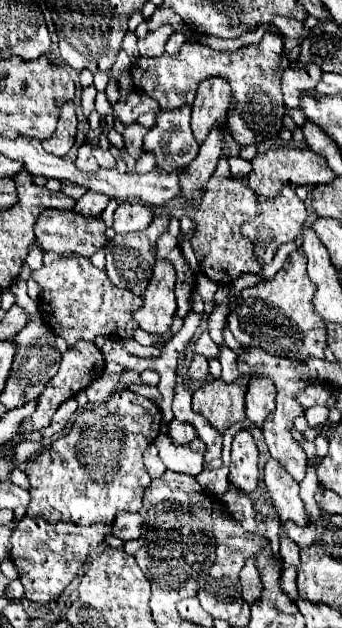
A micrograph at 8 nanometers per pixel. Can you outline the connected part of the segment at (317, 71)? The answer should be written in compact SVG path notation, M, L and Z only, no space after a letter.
M292 61L292 65L282 75L282 93L286 107L296 109L300 101L300 93L312 91L320 83L320 77L322 77L322 69L316 63L300 67L298 61Z

